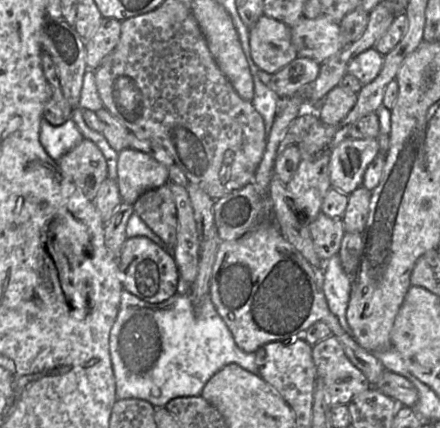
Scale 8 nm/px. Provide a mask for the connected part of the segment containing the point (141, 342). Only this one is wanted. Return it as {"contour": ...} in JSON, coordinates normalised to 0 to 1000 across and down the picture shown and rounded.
{"contour":[[[409,650],[402,685],[366,708],[339,708],[289,678],[275,685],[270,729],[248,785],[248,820],[264,897],[264,930],[323,932],[352,953],[400,928],[457,923],[470,890],[509,855],[534,848],[575,874],[586,874],[577,825],[548,818],[509,748],[491,727],[473,687],[452,722],[434,703],[432,666]]]}

